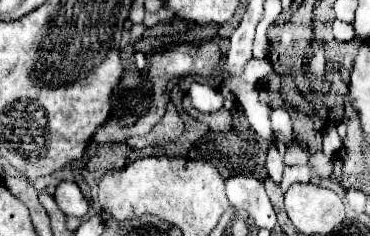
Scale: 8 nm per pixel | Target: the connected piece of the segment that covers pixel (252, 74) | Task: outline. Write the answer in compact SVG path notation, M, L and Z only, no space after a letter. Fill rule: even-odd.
M268 57L264 59L251 59L247 63L245 71L243 71L243 77L253 84L258 84L272 71L271 62Z

